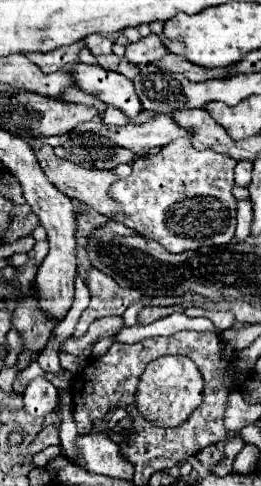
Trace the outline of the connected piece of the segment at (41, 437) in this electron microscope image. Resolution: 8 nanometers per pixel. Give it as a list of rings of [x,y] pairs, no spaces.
[[[44,426],[44,430],[34,438],[34,442],[28,446],[28,452],[36,454],[36,452],[42,452],[44,448],[52,446],[52,444],[60,444],[60,438],[58,438],[58,432],[54,426]]]

